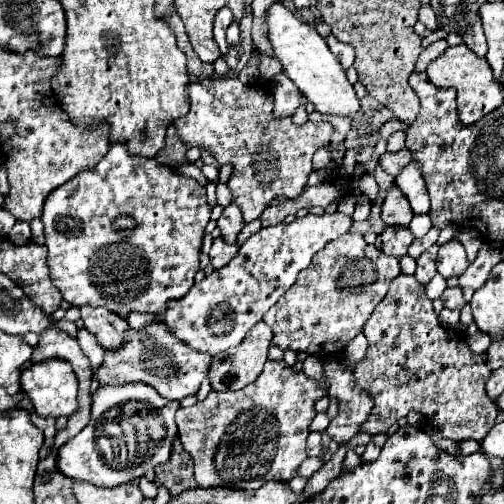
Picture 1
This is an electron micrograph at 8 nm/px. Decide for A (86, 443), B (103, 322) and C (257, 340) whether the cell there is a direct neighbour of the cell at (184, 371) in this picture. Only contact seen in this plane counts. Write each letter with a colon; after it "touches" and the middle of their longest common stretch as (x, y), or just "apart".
A: touches (143, 383)
B: touches (121, 342)
C: touches (209, 365)

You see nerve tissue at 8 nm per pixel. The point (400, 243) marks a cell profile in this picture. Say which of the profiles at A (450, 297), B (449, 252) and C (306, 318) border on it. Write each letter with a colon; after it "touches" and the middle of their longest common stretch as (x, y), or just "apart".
A: apart
B: apart
C: touches (390, 254)

